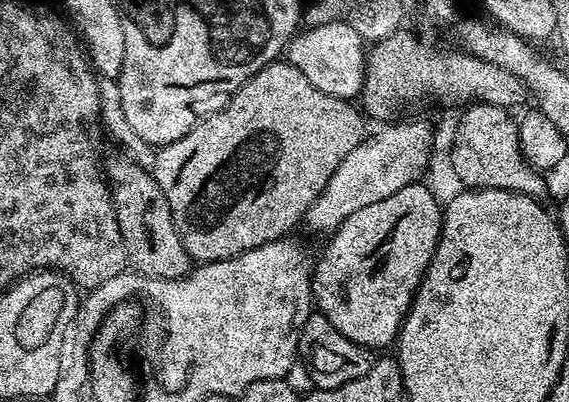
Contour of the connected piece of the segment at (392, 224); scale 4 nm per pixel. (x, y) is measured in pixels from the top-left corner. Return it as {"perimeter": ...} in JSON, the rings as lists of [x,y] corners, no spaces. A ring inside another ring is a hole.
{"perimeter":[[[424,184],[406,186],[385,200],[377,200],[377,204],[353,212],[353,216],[349,216],[349,220],[342,222],[326,239],[327,247],[314,263],[311,292],[318,313],[324,314],[341,336],[349,336],[349,340],[357,344],[368,348],[387,346],[390,342],[392,345],[398,339],[411,301],[433,260],[442,227],[441,205]]]}

